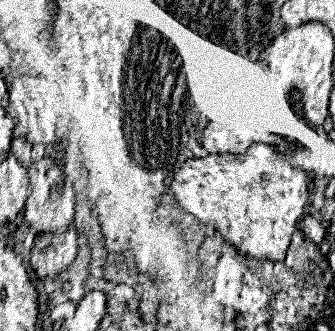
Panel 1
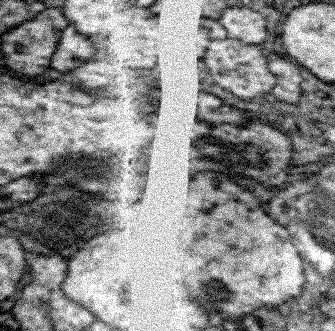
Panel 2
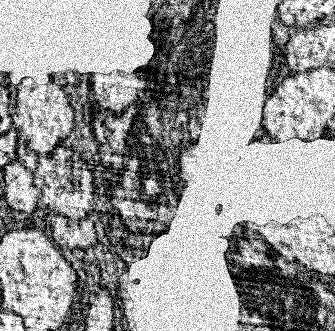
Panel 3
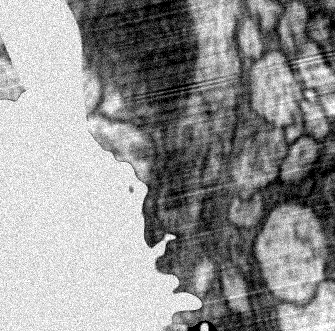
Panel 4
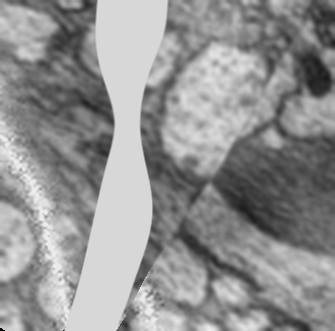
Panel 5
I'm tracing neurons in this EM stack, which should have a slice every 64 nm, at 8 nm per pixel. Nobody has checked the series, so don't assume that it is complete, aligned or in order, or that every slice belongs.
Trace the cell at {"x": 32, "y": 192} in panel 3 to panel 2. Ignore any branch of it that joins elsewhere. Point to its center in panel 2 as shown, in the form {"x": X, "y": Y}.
{"x": 241, "y": 22}

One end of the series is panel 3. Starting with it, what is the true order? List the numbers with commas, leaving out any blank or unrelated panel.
3, 2, 4, 5, 1

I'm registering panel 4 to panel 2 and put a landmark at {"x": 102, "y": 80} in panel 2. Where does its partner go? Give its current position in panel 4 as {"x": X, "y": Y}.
{"x": 245, "y": 47}

